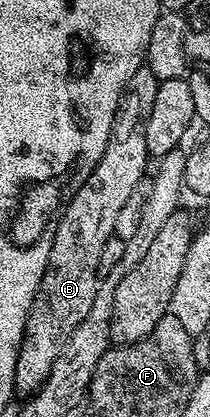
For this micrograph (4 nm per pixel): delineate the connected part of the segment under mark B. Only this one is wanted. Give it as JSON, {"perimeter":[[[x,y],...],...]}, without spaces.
{"perimeter":[[[141,66],[138,70],[134,70],[134,74],[130,74],[120,95],[110,130],[110,138],[106,142],[106,150],[102,150],[102,158],[98,158],[86,182],[78,186],[78,190],[72,193],[59,213],[52,233],[48,265],[42,274],[42,282],[34,294],[34,302],[30,306],[30,314],[26,318],[26,330],[20,343],[18,366],[16,367],[17,393],[35,394],[39,392],[54,366],[54,358],[62,354],[62,346],[66,346],[70,334],[78,330],[78,322],[86,318],[94,302],[94,294],[98,287],[98,258],[102,258],[102,250],[106,242],[116,235],[116,223],[118,214],[122,211],[122,205],[129,200],[134,186],[138,186],[138,182],[149,171],[150,157],[146,150],[146,122],[150,118],[150,110],[154,107],[154,98],[158,95],[159,85],[160,81],[147,66]]]}

